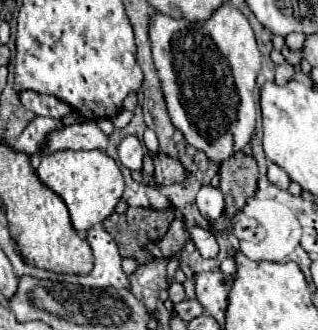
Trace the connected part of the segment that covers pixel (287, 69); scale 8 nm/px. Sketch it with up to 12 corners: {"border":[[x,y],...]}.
{"border":[[282,63],[276,67],[276,83],[288,83],[294,67]]}

